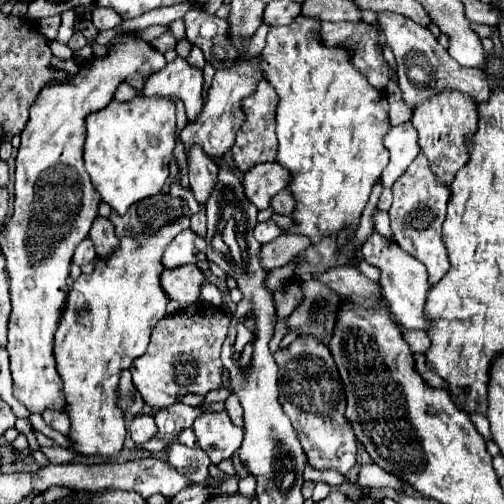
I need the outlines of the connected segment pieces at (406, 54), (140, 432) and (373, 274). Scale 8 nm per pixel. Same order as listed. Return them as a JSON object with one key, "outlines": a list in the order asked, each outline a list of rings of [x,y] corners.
{"outlines":[[[[379,11],[377,13],[381,33],[385,35],[385,45],[393,51],[395,63],[397,63],[397,75],[399,75],[399,87],[403,91],[403,99],[409,105],[423,103],[425,99],[433,97],[435,93],[443,89],[459,89],[463,93],[469,93],[475,103],[487,101],[491,85],[489,79],[481,69],[475,67],[463,67],[457,61],[453,61],[445,47],[439,45],[437,37],[423,25],[405,19],[405,15],[397,15],[393,11]]],[[[137,415],[129,427],[129,433],[135,445],[143,445],[157,433],[157,425],[151,415]]],[[[361,261],[357,267],[359,267],[359,271],[361,271],[365,277],[369,277],[373,283],[379,285],[379,281],[381,281],[381,271],[379,271],[377,267],[371,267],[367,261]]]]}

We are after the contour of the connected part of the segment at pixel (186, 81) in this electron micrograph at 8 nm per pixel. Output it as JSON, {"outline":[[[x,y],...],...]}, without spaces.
{"outline":[[[183,57],[167,63],[165,69],[157,71],[153,77],[147,79],[143,95],[145,97],[169,97],[177,95],[183,99],[187,109],[187,121],[193,121],[201,107],[203,107],[203,69],[189,65]]]}

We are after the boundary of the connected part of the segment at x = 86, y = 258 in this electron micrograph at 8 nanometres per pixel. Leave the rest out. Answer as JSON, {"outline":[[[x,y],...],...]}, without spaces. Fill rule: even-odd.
{"outline":[[[85,237],[85,241],[81,241],[75,249],[75,255],[73,255],[73,263],[77,263],[79,267],[81,265],[87,265],[87,263],[93,263],[95,259],[95,251],[93,251],[93,241],[89,237]]]}

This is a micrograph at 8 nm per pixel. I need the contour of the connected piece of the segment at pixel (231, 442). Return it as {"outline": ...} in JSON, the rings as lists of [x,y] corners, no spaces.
{"outline":[[[227,411],[201,413],[191,429],[199,439],[199,447],[215,465],[223,459],[229,459],[243,441],[243,429],[233,425]]]}

